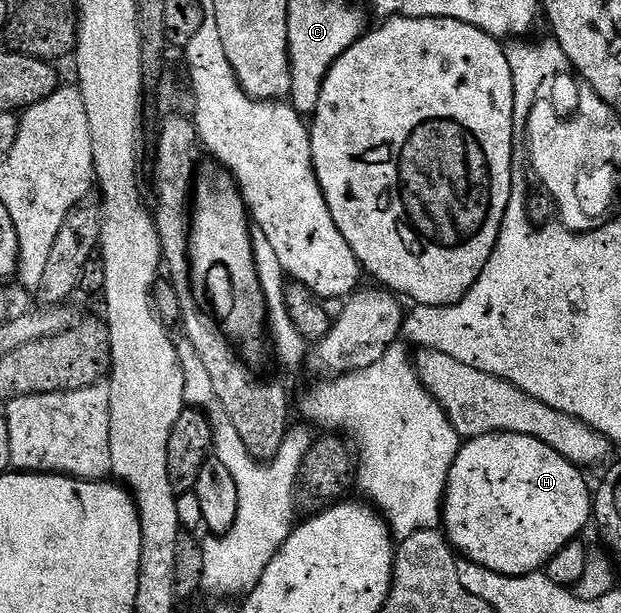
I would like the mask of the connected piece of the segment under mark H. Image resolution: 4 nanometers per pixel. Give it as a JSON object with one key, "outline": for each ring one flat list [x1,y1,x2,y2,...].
{"outline":[[482,434,461,444,444,492,442,529,461,558,507,577,538,573,593,520,594,493,581,470,537,437]]}

